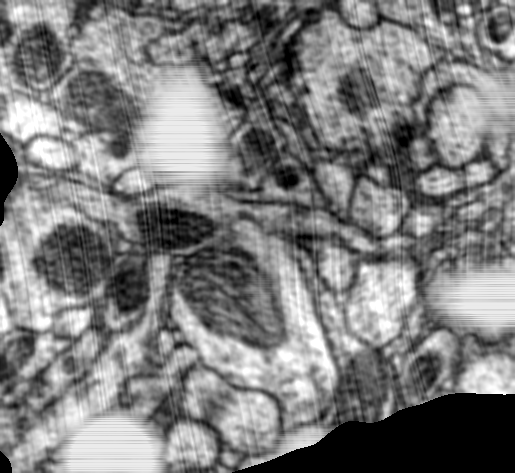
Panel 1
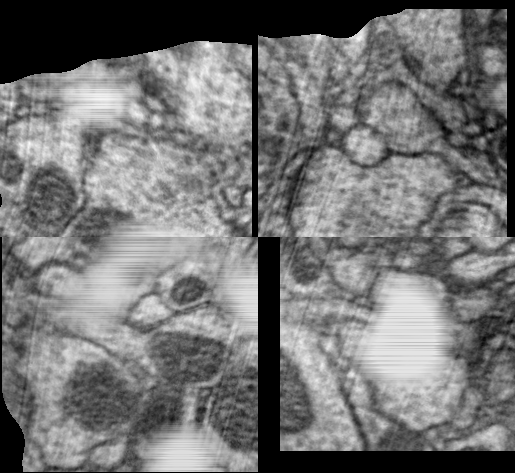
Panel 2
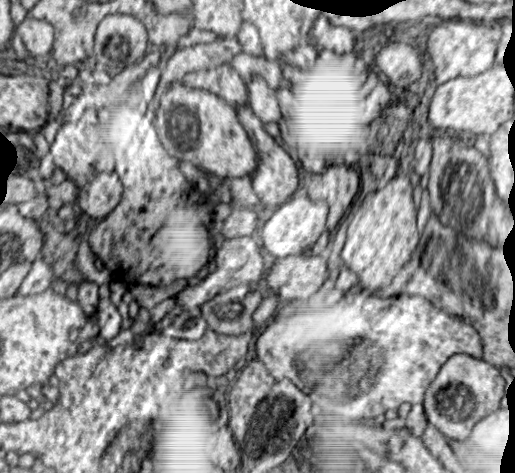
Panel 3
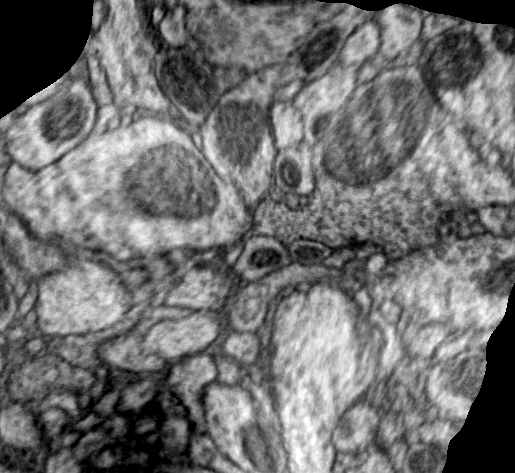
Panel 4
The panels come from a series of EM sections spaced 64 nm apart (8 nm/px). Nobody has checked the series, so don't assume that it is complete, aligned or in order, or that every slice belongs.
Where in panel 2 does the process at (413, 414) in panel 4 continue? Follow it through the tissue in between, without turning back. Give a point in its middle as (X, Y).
(337, 67)

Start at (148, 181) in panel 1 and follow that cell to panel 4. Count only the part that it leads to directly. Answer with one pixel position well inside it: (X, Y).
(286, 124)

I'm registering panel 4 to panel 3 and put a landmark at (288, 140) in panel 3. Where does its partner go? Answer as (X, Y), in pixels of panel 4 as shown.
(165, 398)

